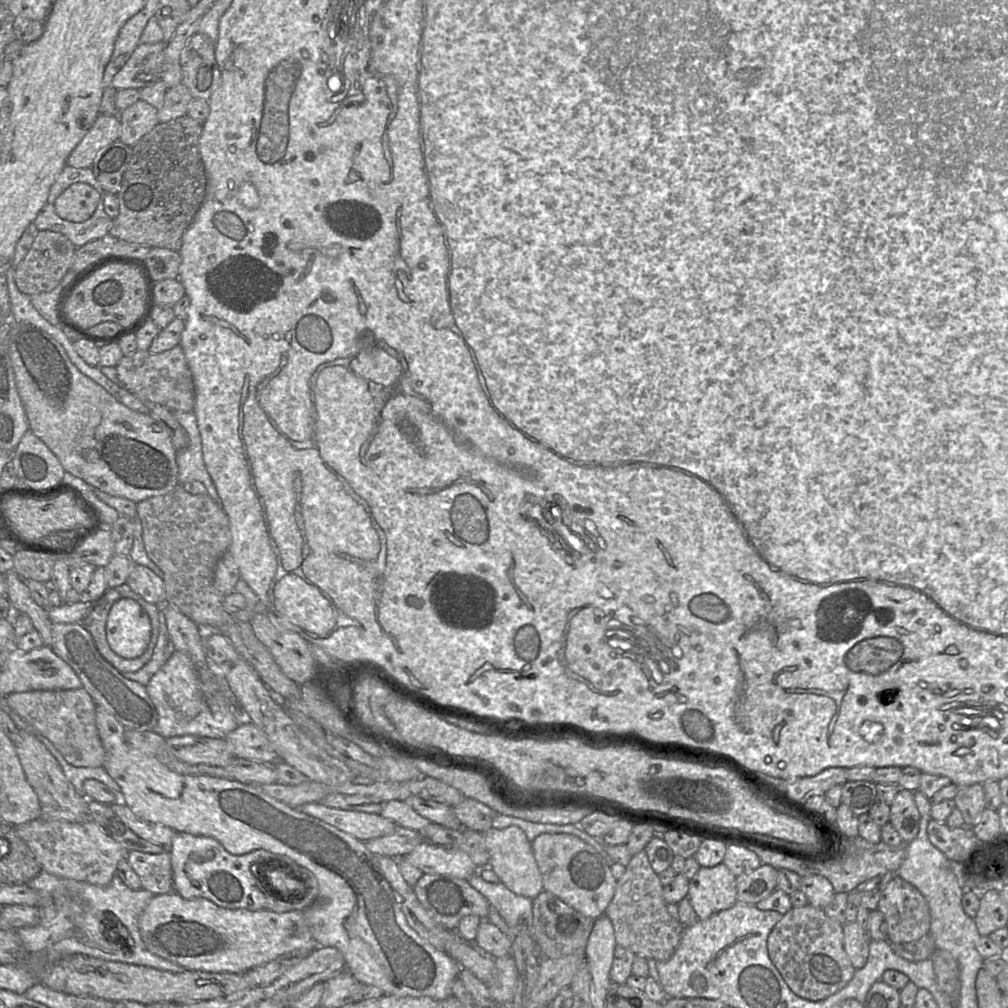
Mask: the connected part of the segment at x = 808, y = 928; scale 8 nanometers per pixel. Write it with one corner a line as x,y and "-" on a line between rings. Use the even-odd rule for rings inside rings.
809,903
792,907
783,915
768,936
767,949
789,988
797,996
810,1001
835,994
850,982
856,971
844,949
843,925

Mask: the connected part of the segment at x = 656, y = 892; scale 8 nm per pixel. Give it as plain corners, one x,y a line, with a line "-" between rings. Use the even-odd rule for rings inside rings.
645,850
632,856
625,866
624,874
617,880
614,896
604,913
613,924
616,945
646,959
670,959
680,942
684,925
668,913
667,903
663,898
663,887

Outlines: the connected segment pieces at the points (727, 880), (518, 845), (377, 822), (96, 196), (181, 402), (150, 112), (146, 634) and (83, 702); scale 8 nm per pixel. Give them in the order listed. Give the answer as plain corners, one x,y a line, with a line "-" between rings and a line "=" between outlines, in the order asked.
723,863
702,867
690,879
689,898
699,920
731,908
737,902
736,876
=
515,825
503,829
492,827
483,832
483,837
490,856
488,866
500,881
515,894
534,899
543,890
543,883
531,842
525,832
=
320,802
305,803
295,809
333,825
362,842
389,835
397,827
380,814
331,808
=
88,183
69,186
54,202
57,215
67,221
80,223
92,217
103,195
=
180,344
162,353
137,350
124,356
115,368
121,385
142,402
154,402
169,410
193,411
194,382
=
142,99
125,108
119,114
119,139
133,147
159,123
157,111
157,108
=
122,598
115,601
106,623
110,648
126,659
140,657
151,638
151,621
146,610
136,601
=
83,687
11,693
6,701
20,717
48,738
67,762
76,767
103,766
106,752
96,724
96,704

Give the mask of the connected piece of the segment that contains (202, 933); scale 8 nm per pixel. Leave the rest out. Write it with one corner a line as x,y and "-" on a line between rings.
176,892
155,895
138,918
138,926
146,948
153,954
189,971
242,974
263,966
294,950
313,951
318,947
305,922
304,910
284,913
268,909
250,911
228,909
205,898
185,899

